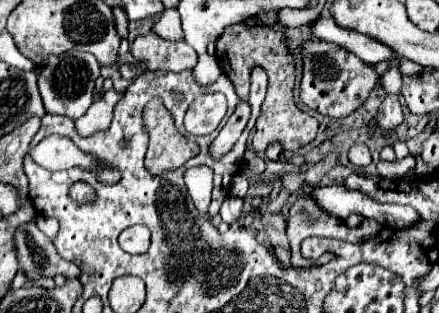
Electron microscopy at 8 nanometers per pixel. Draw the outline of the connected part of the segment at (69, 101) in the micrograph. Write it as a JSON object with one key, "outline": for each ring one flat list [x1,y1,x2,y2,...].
{"outline":[[67,51,63,55,55,55,53,59,47,61,45,67,41,67,37,79,39,79,39,93,43,97,43,103,49,113,55,115,65,115,69,119,79,119,85,115,85,111,93,103,93,91,95,91,95,81,99,77,99,61,91,53,77,53,77,51]]}

